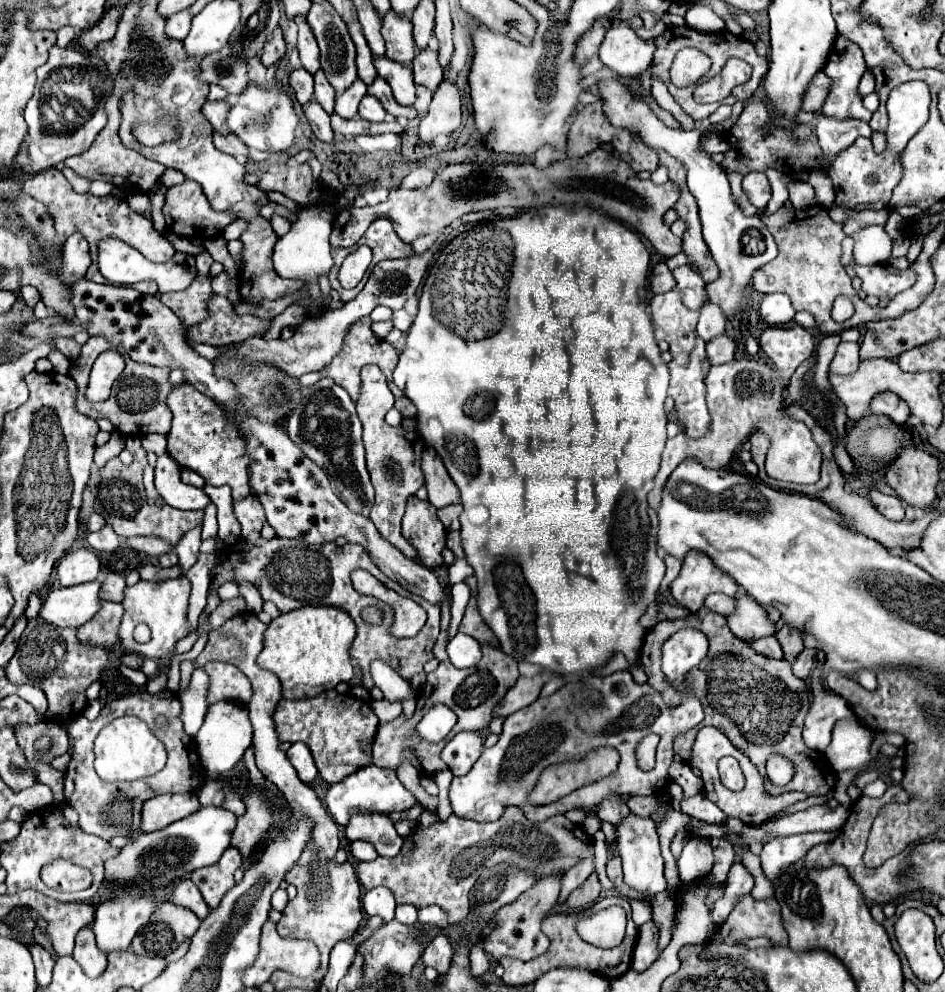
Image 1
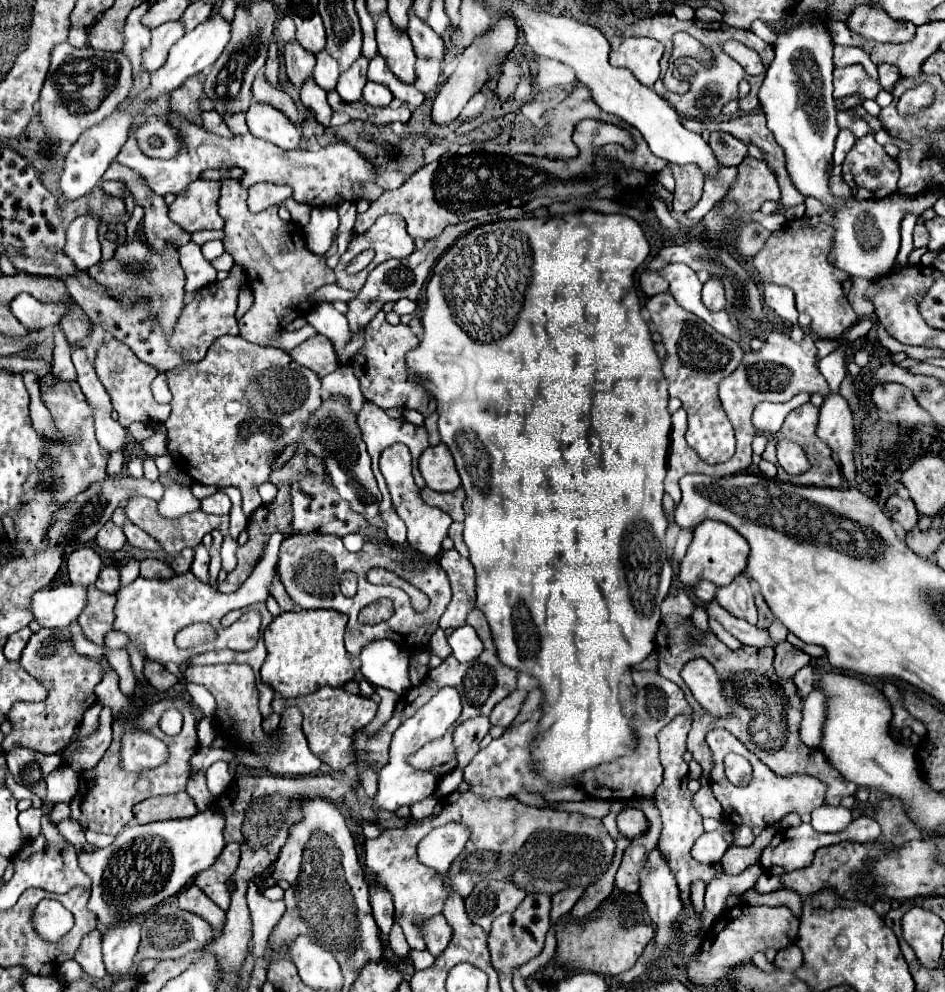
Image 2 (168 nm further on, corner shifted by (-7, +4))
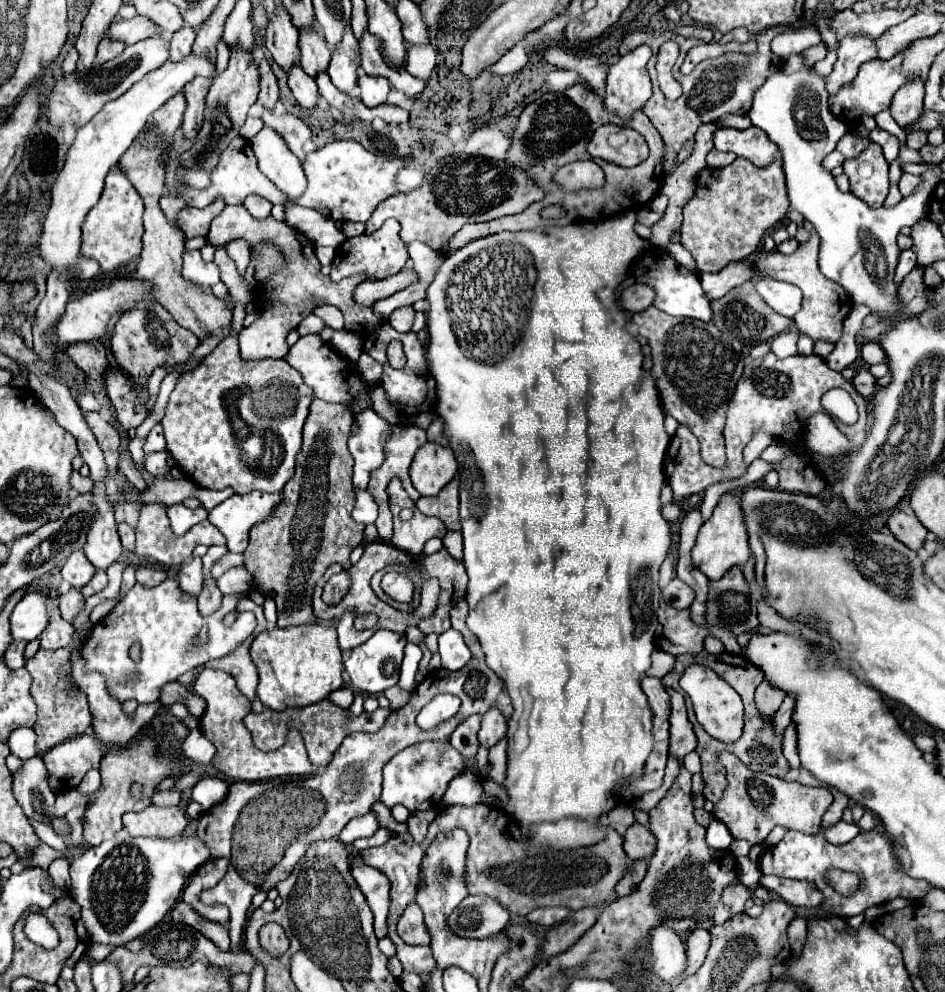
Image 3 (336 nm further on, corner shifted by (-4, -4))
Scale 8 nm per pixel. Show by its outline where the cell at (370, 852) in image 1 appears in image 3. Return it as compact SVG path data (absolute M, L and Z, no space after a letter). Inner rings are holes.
M369 811L367 815L361 815L361 817L357 817L357 819L349 821L349 823L347 823L347 827L341 831L339 839L341 839L343 843L353 843L355 839L375 835L375 831L377 831L377 829L379 829L377 817L375 817L375 813L371 813L371 811Z

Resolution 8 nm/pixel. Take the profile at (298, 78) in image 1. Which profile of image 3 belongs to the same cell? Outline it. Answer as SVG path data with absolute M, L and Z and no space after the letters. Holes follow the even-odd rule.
M283 7L275 9L275 17L267 25L265 45L273 55L273 61L283 69L289 71L299 65L299 33L293 27L289 15L285 15Z

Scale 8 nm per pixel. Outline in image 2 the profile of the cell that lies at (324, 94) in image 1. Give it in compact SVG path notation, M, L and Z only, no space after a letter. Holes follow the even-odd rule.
M326 49L316 53L316 67L312 71L312 77L324 91L330 91L336 87L338 75L340 75L340 67L336 59L332 59L332 55L328 55Z

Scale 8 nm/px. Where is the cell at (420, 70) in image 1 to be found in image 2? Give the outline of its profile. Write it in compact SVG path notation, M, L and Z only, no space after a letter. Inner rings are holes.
M410 11L410 21L408 21L408 37L414 45L414 51L418 57L422 59L444 59L444 43L442 39L430 29L430 25L422 19L418 19L412 11Z

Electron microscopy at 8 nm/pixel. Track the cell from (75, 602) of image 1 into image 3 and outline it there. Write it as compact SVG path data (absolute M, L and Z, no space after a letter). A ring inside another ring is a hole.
M29 591L13 609L11 613L11 635L13 639L33 641L39 639L41 631L49 625L49 611L47 611L47 595Z

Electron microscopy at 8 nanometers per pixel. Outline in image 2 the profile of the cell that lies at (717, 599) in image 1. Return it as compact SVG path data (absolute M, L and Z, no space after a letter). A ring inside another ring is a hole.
M702 581L702 583L696 583L696 587L692 587L692 593L696 595L698 601L710 601L714 595L716 595L716 585L710 583L710 581Z

